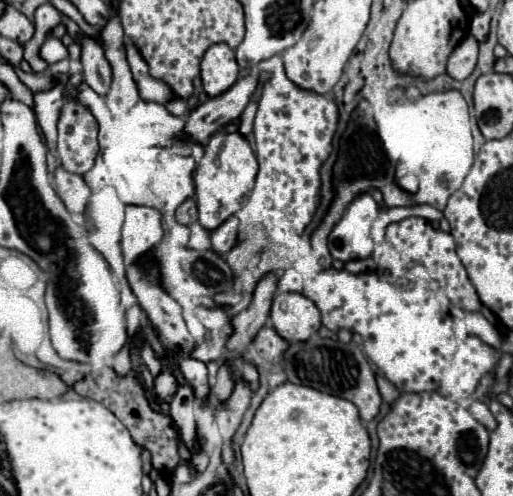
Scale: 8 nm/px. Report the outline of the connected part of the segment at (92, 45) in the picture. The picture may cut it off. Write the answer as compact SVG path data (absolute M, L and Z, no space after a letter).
M80 34L76 42L82 46L80 62L84 66L84 80L86 84L98 92L106 94L110 88L110 64L106 64L106 58L102 56L102 46L98 40Z

